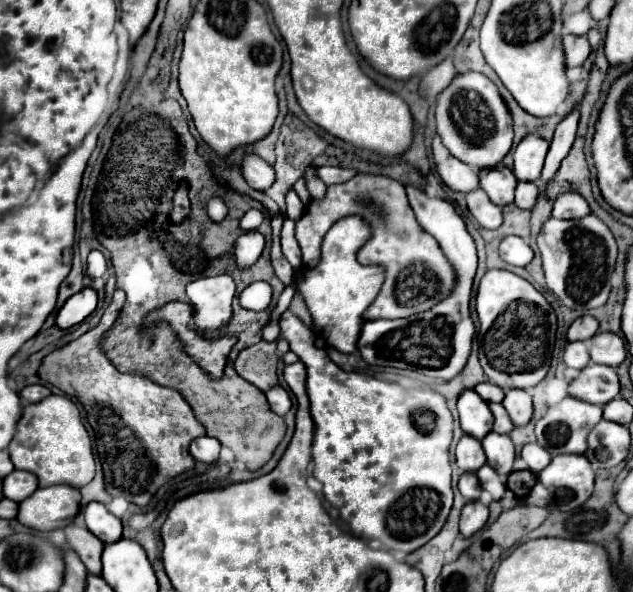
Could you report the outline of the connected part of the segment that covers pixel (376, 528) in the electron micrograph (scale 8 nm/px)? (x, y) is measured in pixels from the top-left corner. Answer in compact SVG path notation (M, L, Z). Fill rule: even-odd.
M290 311L282 313L280 329L284 339L290 343L290 349L300 357L308 371L306 389L310 413L316 425L312 443L314 477L324 485L324 497L340 511L340 519L350 525L356 537L378 539L386 549L394 551L416 551L442 529L454 497L450 485L452 467L448 457L452 441L452 415L444 397L430 389L404 389L398 383L342 371L324 349L318 349L306 339L314 337L314 333ZM426 419L432 421L430 429L426 429Z

